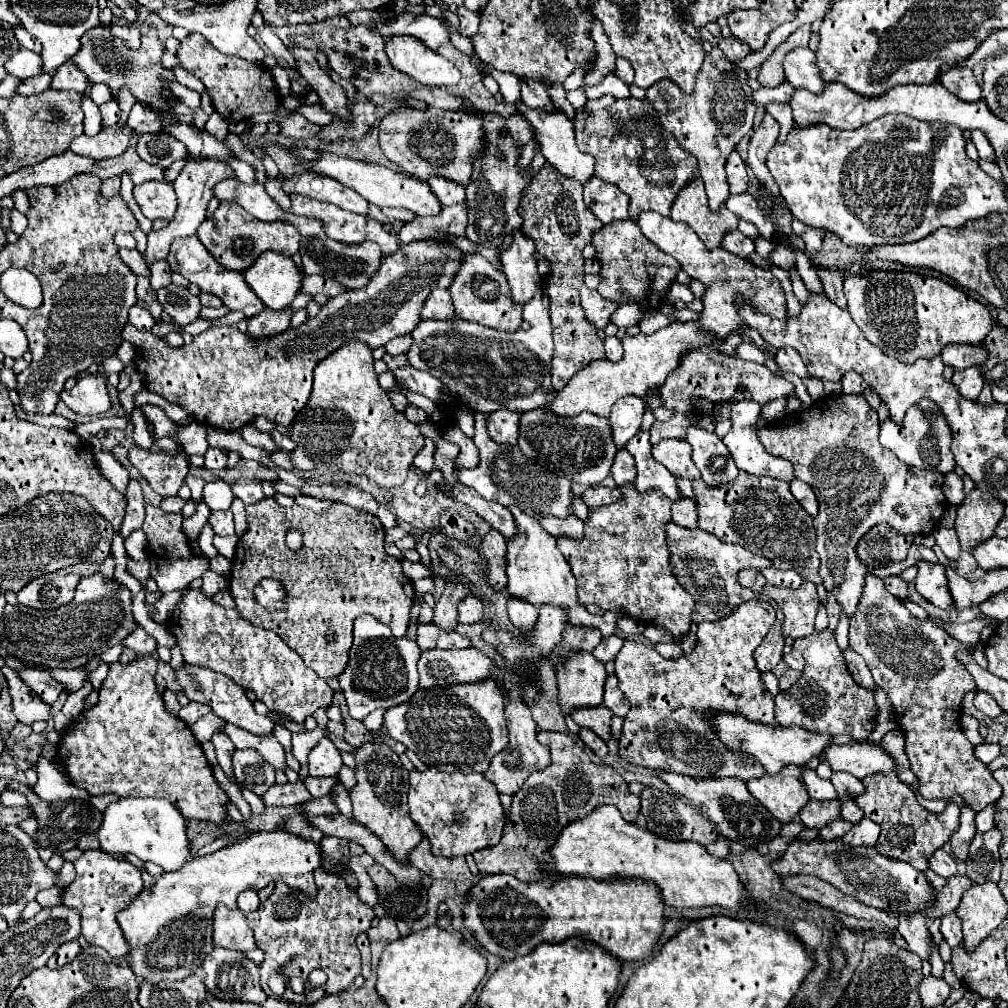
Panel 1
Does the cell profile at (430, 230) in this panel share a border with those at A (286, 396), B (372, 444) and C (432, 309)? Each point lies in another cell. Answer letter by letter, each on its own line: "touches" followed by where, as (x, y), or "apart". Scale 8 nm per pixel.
A: touches (425, 241)
B: apart
C: apart

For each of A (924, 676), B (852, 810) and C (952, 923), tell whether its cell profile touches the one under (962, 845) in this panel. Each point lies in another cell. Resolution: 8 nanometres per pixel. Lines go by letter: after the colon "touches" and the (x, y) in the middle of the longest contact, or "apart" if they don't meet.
A: touches (969, 808)
B: apart
C: apart

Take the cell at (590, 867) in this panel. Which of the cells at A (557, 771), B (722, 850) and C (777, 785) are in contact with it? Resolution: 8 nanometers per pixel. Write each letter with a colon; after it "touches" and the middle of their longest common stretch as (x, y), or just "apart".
A: touches (581, 819)
B: touches (714, 855)
C: apart

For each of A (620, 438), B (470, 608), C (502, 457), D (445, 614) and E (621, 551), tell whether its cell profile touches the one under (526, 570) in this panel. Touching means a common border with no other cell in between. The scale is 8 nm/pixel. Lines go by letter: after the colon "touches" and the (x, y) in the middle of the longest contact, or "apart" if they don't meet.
A: apart
B: apart
C: touches (524, 511)
D: apart
E: touches (570, 571)

